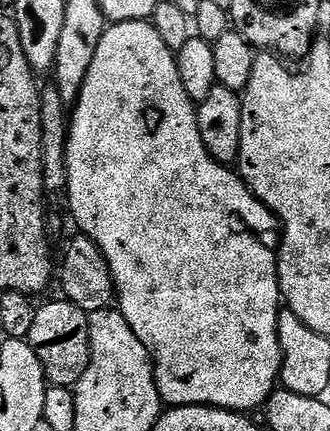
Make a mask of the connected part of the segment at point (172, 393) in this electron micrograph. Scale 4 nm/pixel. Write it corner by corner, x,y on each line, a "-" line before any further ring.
128,20
122,24
110,23
106,27
103,38
99,42
99,50
95,50
95,58
91,58
91,70
87,70
87,78
83,90
79,94
77,103
71,112
69,121
69,141
67,142
67,197
69,196
69,212
73,215
73,220
78,224
80,235
86,236
91,242
95,242
95,246
99,246
99,250
103,254
103,258
107,258
107,266
113,275
113,287
115,289
115,304
123,314
123,318
127,318
127,326
131,326
131,330
135,330
135,338
139,338
139,342
143,342
143,346
147,346
149,356
153,359
153,373
157,379
157,389
161,395
162,401
169,406
184,406
186,404
200,404
210,408
226,408
228,412
240,412
242,414
252,413
252,408
257,408
266,403
269,397
275,391
275,385
281,378
281,347
279,346
279,314
283,311
283,301
281,298
281,287
279,286
279,278
277,277
277,254
276,251
261,241
261,236
269,236
273,231
276,233
279,228
279,221
273,215
273,211
268,208
261,200
254,196
252,190
245,185
245,181
232,167
221,164
215,158
211,158
211,154
207,150
207,146
203,146
203,138
199,134
199,122
197,121
197,110
191,98
187,98
187,90
183,90
183,82
179,82
179,70
177,69
177,58
174,49
167,46
167,42
163,42
163,38
153,28
152,23
143,20

